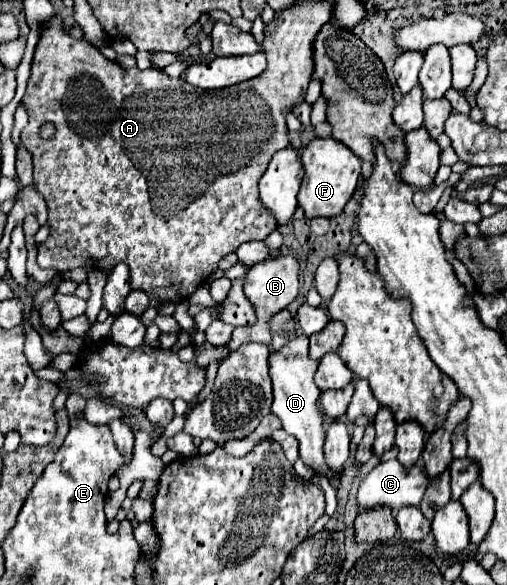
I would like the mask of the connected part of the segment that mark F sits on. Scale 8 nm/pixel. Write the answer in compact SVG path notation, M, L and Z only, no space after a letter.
M314 138L302 152L302 164L306 174L298 192L298 206L306 212L306 218L338 216L358 188L360 158L334 138Z

